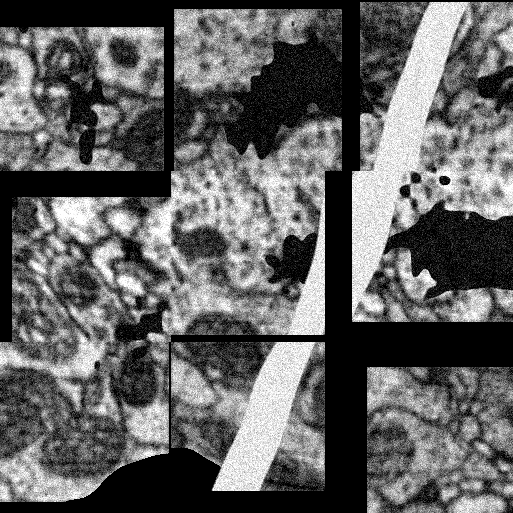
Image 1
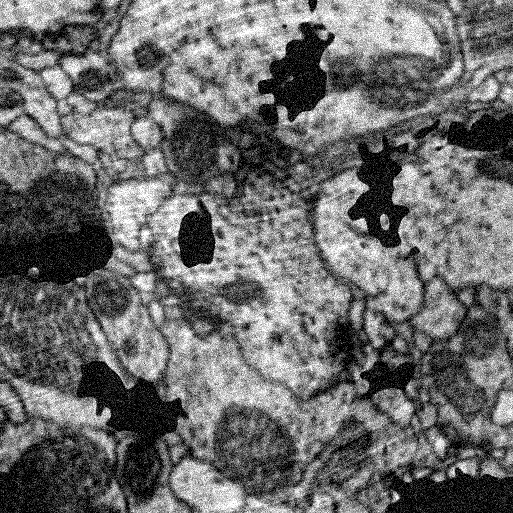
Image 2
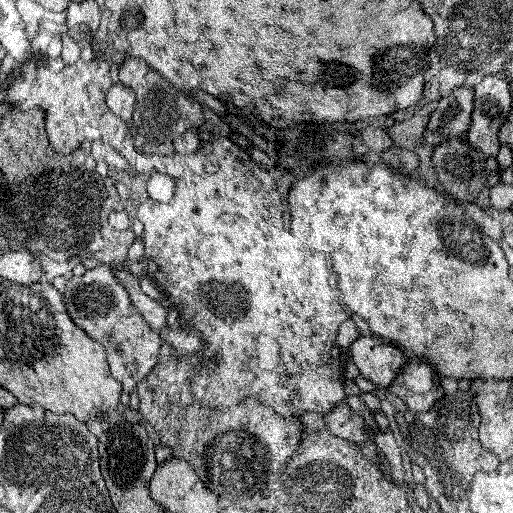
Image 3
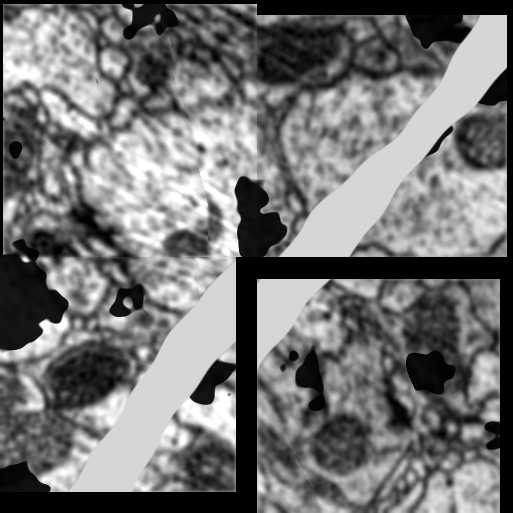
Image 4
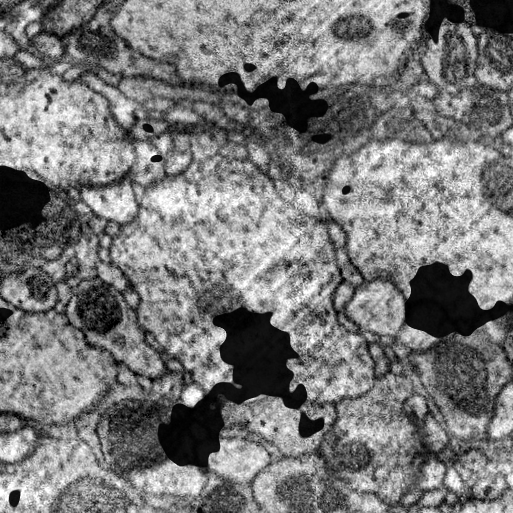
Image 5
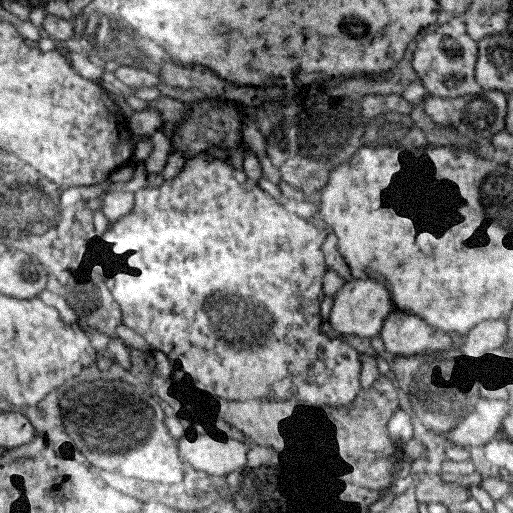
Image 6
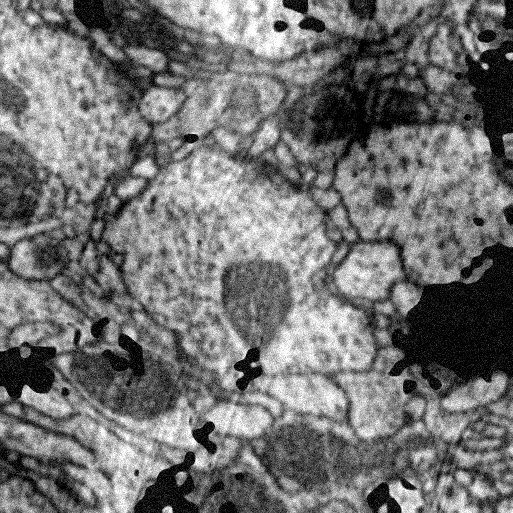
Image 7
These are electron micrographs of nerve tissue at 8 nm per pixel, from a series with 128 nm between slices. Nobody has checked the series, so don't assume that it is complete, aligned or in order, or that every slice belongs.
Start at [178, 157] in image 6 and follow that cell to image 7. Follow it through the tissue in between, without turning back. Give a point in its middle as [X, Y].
[181, 154]

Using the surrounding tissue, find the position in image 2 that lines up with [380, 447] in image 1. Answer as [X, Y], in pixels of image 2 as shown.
[340, 444]

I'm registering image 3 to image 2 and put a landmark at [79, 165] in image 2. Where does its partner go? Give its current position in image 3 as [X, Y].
[86, 165]

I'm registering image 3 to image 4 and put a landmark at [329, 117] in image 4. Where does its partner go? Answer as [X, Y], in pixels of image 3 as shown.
[342, 205]

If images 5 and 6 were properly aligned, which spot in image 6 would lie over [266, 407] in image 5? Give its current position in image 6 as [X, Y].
[249, 404]

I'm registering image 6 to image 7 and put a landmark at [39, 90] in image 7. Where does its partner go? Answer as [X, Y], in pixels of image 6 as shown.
[31, 107]

